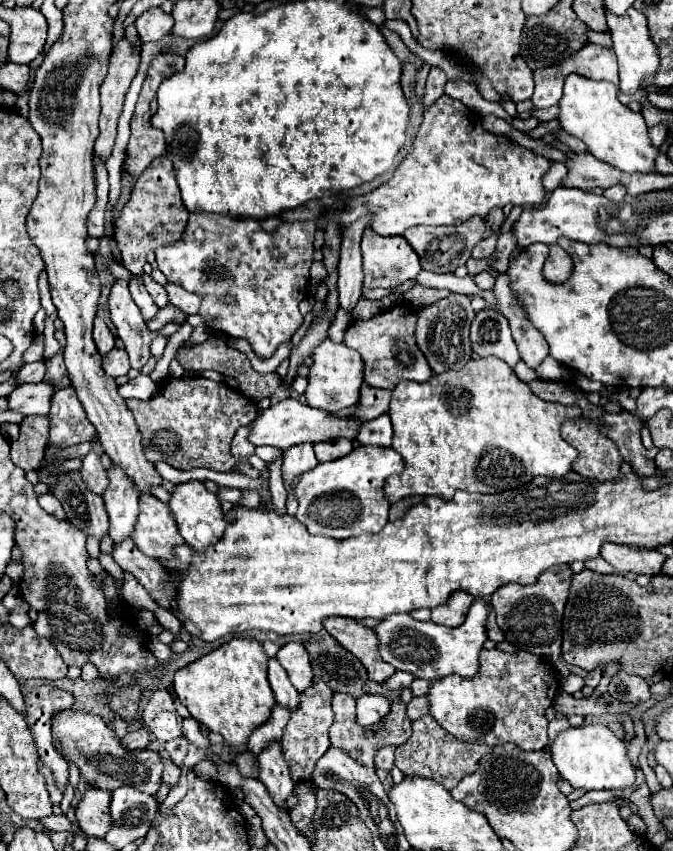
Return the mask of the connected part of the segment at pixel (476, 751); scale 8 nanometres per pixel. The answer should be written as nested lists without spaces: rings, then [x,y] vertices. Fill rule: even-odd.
[[[425,715],[417,721],[413,721],[413,735],[409,741],[397,747],[395,751],[395,763],[407,777],[425,777],[431,781],[437,781],[445,789],[453,789],[463,777],[473,773],[477,769],[477,763],[485,753],[491,753],[493,747],[489,745],[471,745],[457,741],[451,733],[445,733],[441,725],[433,721],[431,715]]]

